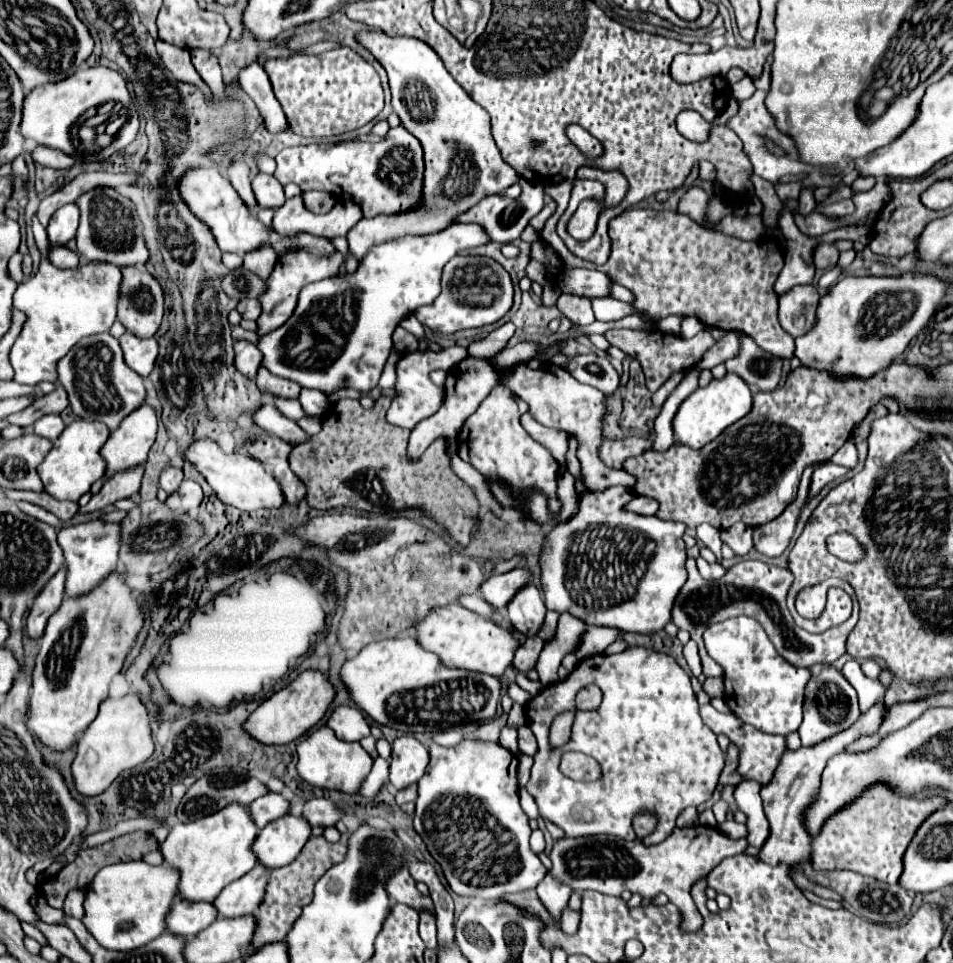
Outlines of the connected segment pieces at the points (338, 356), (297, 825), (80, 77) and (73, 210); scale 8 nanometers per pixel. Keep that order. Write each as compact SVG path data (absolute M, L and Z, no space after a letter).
M457 223L433 235L405 237L373 247L373 251L359 263L355 275L337 275L303 287L293 317L283 327L259 339L257 347L263 353L263 365L273 375L297 381L301 387L319 389L327 395L341 389L343 383L347 383L348 388L369 393L377 385L383 365L391 353L391 335L399 321L411 315L417 307L433 303L433 299L441 291L441 271L449 259L453 259L463 249L477 247L487 241L489 237L485 235L485 229L481 225Z
M285 815L259 831L253 843L253 851L259 863L265 863L269 869L277 869L289 865L299 855L309 837L311 825L305 817Z
M87 67L77 69L69 79L61 83L47 83L45 87L33 89L23 103L23 121L21 121L21 133L27 139L33 139L41 145L61 149L63 153L75 157L75 141L71 135L73 125L85 117L91 115L99 105L107 101L119 101L125 107L133 105L133 97L127 89L125 77L109 67Z
M65 205L55 211L55 215L49 221L49 241L53 245L65 245L69 239L75 237L79 227L79 207L77 205Z

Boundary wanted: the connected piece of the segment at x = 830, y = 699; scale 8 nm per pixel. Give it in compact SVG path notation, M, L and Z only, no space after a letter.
M817 665L817 667L811 667L811 671L813 671L813 679L809 681L807 691L805 691L803 723L799 727L803 747L813 747L813 745L849 729L859 717L857 693L837 669L833 669L831 665Z

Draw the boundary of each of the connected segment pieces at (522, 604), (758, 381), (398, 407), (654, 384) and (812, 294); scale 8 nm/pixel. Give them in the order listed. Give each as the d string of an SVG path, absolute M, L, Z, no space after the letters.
M533 585L519 591L513 597L513 603L509 603L507 611L513 629L523 637L535 637L541 631L545 621L545 603Z
M739 337L739 355L725 361L727 371L737 373L747 385L759 391L773 391L781 381L783 363L779 357L763 351L751 337Z
M451 345L445 347L441 351L415 351L415 353L405 353L401 357L401 361L397 363L397 395L385 415L387 423L395 425L395 427L405 427L405 429L413 429L419 421L431 417L433 413L437 413L437 409L443 403L443 389L433 385L433 381L429 381L429 373L433 369L451 369L455 367L461 359L467 357L467 349L461 345Z
M609 329L609 331L605 333L605 337L607 337L607 341L609 341L613 347L619 347L621 351L629 353L631 357L635 357L635 359L641 363L649 391L657 391L657 389L669 379L671 373L697 365L697 359L701 359L701 355L703 355L709 347L713 347L713 343L715 343L715 339L711 337L711 333L709 333L707 329L699 331L699 333L697 333L695 337L691 337L691 339L677 337L677 335L673 335L673 333L663 333L663 331L659 331L659 329L649 329L649 331Z
M795 285L779 299L779 323L781 327L793 335L805 335L817 323L817 307L819 307L819 291L813 285Z

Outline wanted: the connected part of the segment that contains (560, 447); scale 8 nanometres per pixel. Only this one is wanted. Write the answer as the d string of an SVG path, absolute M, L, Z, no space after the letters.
M529 413L521 415L521 425L525 427L525 431L539 441L541 445L545 445L551 455L555 457L555 461L563 467L565 465L565 453L567 453L567 439L569 435L565 435L563 431L553 431L551 427L541 427L541 423L537 423Z

